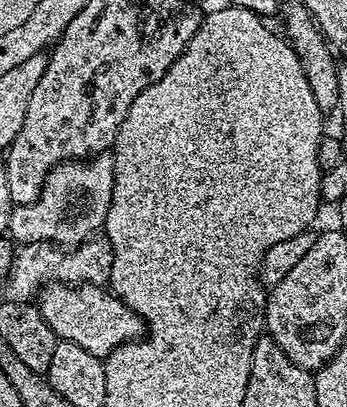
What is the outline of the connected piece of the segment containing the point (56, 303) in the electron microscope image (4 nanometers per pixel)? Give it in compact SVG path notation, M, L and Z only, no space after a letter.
M64 281L49 282L38 295L42 317L56 334L57 340L74 341L74 345L82 345L86 353L94 353L94 357L105 360L111 351L123 343L138 339L145 330L144 320L139 319L120 296L112 294L107 286L87 281L75 285L58 282Z

